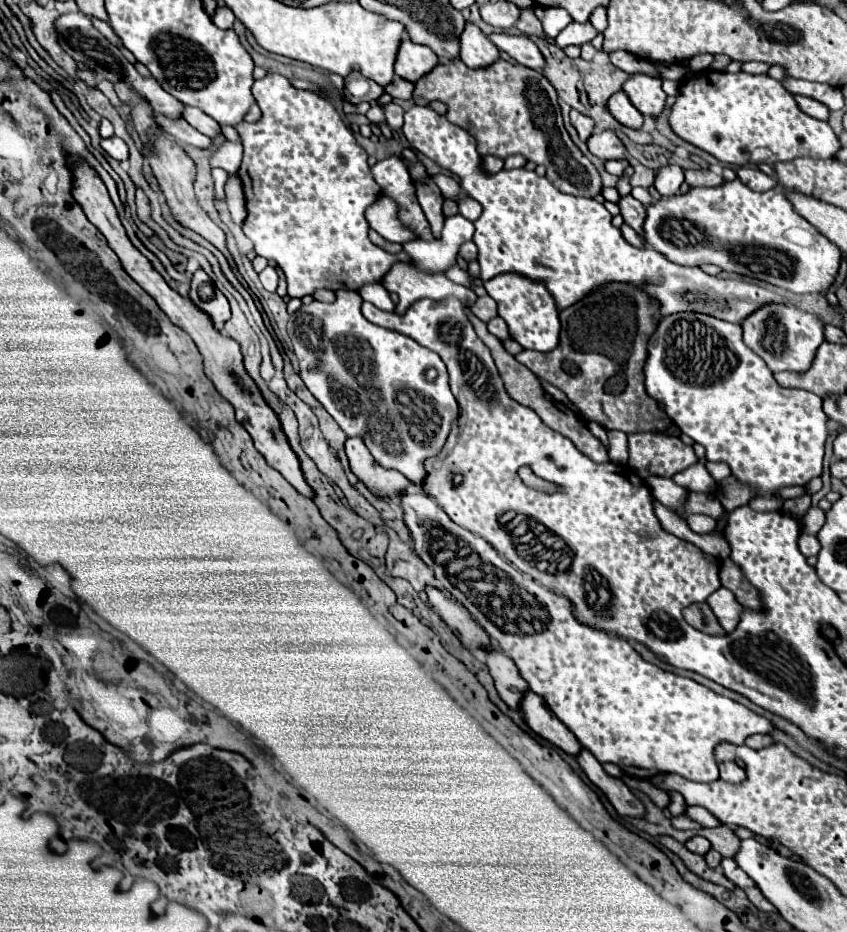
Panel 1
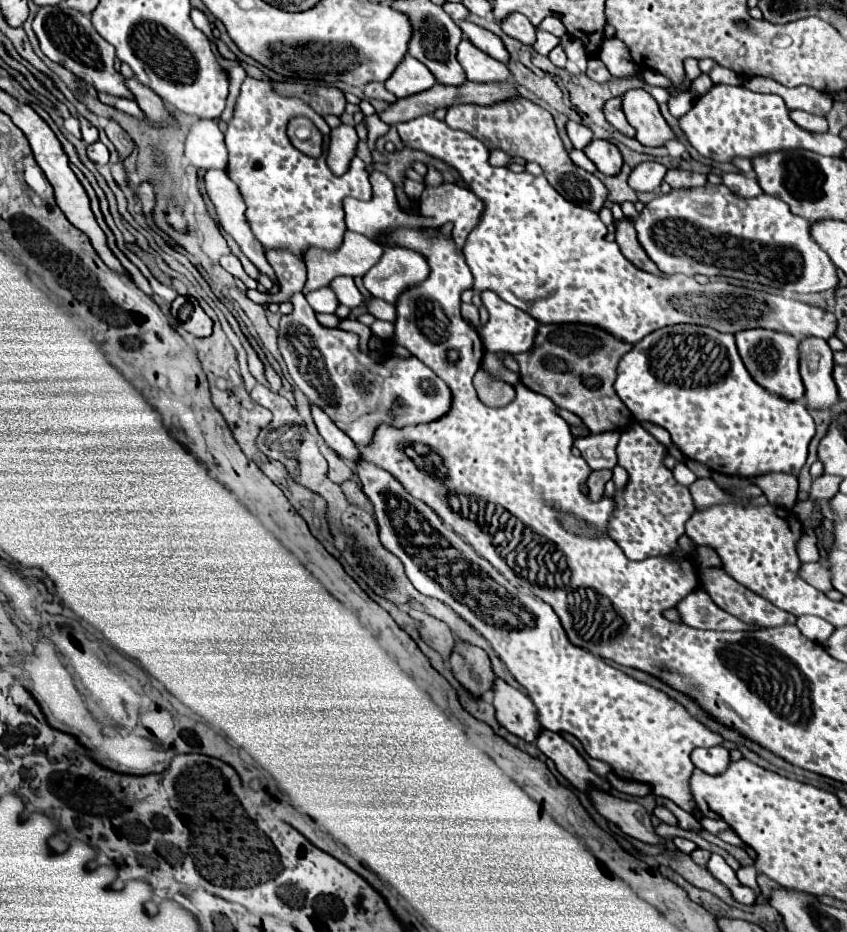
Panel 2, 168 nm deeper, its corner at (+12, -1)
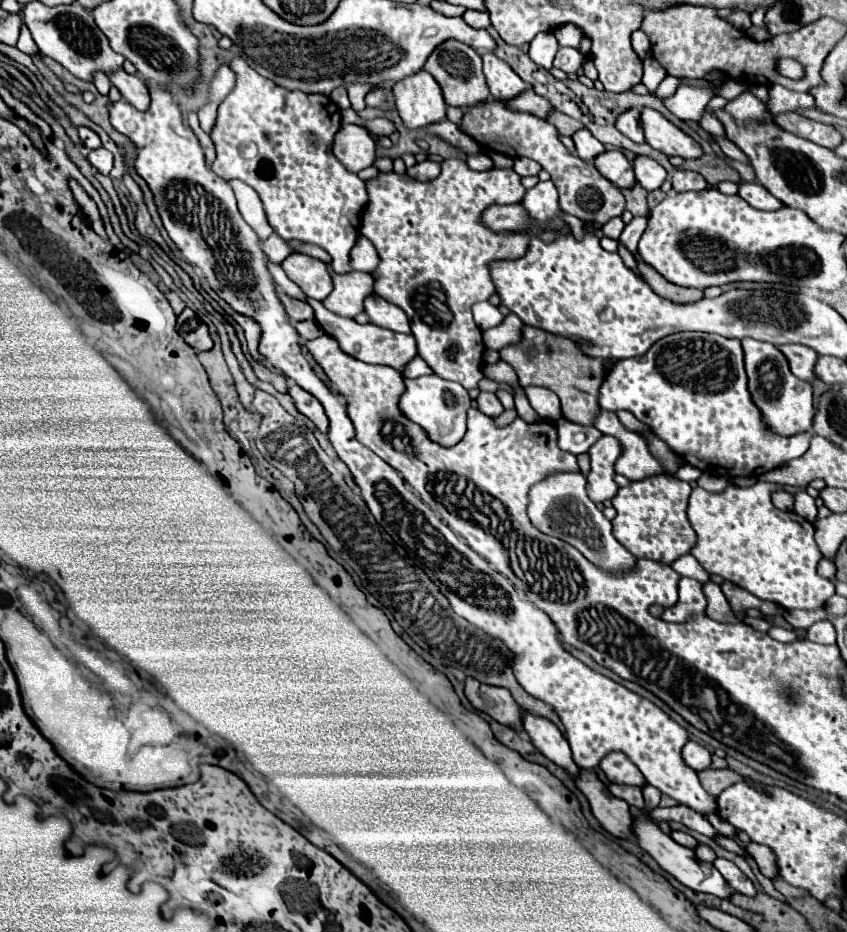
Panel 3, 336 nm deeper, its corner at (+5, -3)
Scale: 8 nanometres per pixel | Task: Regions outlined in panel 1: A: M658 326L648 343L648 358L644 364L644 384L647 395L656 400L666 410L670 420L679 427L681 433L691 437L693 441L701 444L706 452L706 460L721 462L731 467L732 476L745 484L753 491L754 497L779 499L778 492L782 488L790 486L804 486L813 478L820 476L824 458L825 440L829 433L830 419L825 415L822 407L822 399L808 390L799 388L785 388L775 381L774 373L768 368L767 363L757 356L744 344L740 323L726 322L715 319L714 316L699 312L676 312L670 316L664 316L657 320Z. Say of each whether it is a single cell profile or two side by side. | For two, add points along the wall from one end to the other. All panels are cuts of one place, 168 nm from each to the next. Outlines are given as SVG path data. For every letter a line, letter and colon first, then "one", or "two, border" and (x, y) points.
A: one

